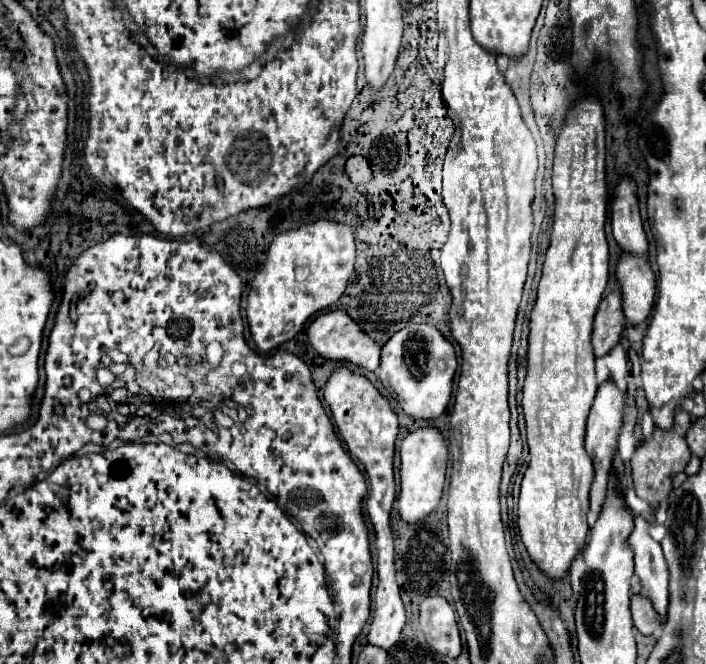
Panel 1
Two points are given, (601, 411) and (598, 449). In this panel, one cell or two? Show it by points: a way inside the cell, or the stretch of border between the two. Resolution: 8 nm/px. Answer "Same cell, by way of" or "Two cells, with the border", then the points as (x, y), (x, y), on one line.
Same cell, by way of (602, 431)

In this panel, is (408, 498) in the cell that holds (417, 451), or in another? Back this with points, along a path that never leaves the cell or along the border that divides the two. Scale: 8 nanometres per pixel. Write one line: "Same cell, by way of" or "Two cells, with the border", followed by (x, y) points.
Same cell, by way of (413, 474)

